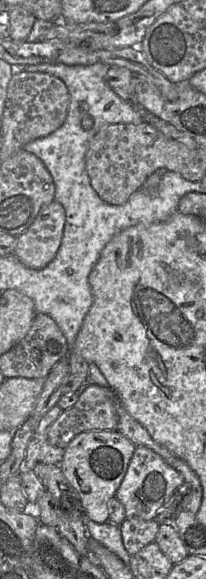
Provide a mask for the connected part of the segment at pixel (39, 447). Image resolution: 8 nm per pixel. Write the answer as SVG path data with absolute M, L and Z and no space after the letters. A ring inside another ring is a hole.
M55 405L40 419L37 430L29 441L25 458L21 464L21 473L34 470L39 463L61 464L65 449L48 442L47 430L62 412L63 410Z

